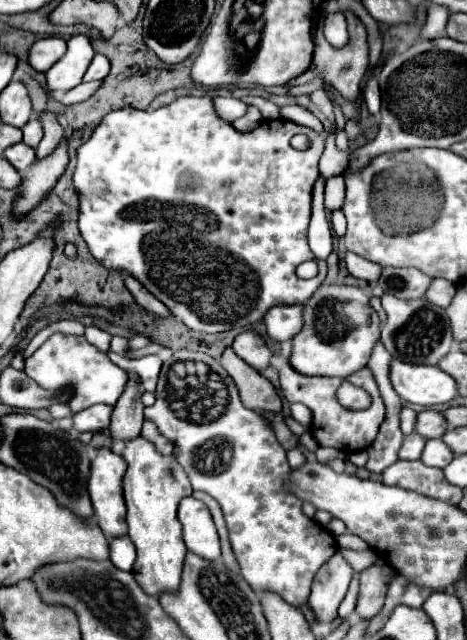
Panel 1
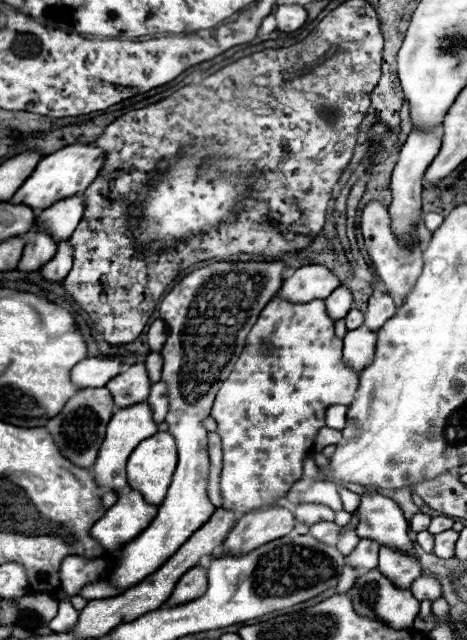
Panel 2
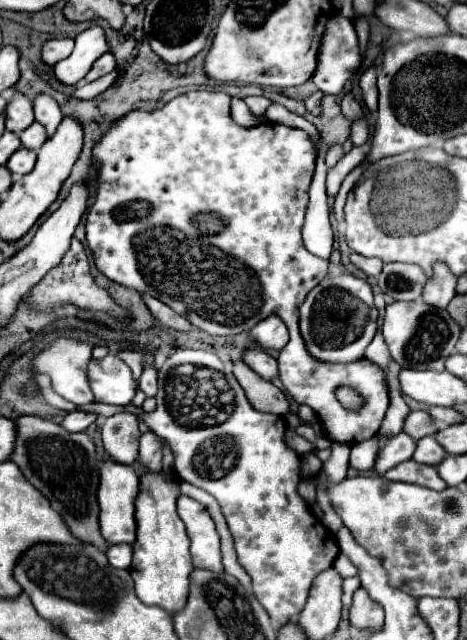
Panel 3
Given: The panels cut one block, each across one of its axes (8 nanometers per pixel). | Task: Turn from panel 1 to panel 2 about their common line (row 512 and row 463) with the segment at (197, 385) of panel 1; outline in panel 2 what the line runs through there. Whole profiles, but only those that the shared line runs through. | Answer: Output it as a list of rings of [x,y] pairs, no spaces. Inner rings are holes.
[[[284,298],[270,300],[260,312],[258,322],[252,326],[246,346],[234,364],[234,370],[220,386],[212,408],[224,452],[224,468],[220,476],[224,508],[246,514],[248,510],[268,504],[272,506],[284,498],[292,482],[302,478],[304,458],[312,452],[318,430],[326,426],[326,408],[334,404],[350,406],[356,386],[358,374],[342,358],[342,340],[334,334],[334,320],[328,316],[324,300],[310,300],[306,304],[288,302]]]

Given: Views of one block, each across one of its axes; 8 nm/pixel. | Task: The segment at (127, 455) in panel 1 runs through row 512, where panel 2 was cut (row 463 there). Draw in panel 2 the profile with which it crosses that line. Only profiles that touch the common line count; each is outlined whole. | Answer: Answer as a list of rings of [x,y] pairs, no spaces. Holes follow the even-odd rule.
[[[156,432],[136,446],[136,450],[128,458],[128,484],[132,490],[138,490],[150,504],[162,504],[166,490],[172,482],[172,474],[176,470],[176,438],[170,432]]]

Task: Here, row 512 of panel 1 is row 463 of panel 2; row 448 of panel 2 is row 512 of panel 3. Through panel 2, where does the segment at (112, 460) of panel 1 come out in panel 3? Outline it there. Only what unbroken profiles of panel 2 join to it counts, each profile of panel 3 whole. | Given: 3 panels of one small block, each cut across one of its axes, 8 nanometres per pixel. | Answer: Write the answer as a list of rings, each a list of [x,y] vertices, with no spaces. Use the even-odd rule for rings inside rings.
[[[106,460],[100,468],[98,484],[98,506],[100,506],[100,532],[110,544],[132,544],[136,540],[136,518],[134,518],[134,498],[138,494],[138,474],[134,466],[116,464]]]

